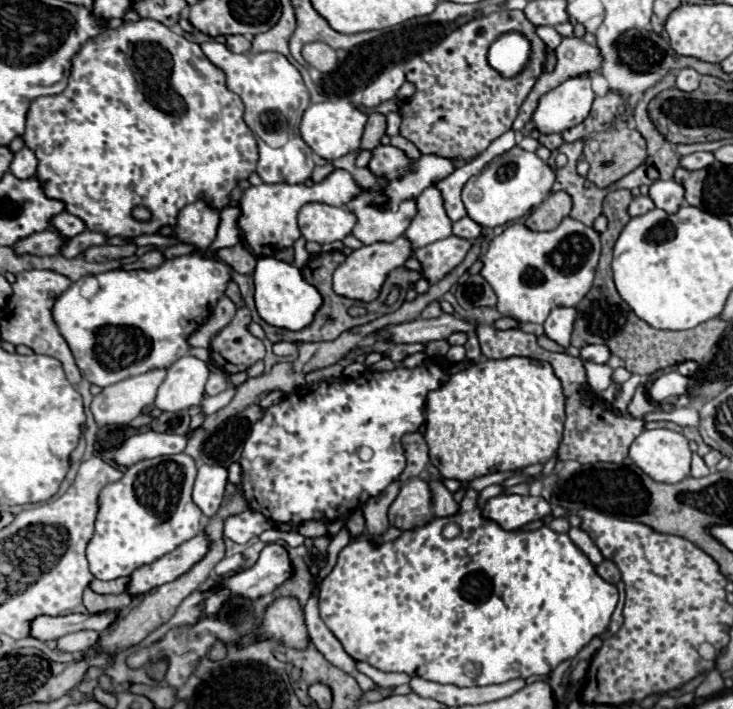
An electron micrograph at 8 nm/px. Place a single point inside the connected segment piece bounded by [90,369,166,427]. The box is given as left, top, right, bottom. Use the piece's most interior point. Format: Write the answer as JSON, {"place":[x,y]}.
{"place":[118,404]}

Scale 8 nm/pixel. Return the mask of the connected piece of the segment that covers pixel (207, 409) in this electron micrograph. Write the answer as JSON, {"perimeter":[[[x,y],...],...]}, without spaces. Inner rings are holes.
{"perimeter":[[[228,389],[228,391],[224,391],[224,393],[220,393],[220,395],[214,395],[214,397],[204,397],[202,403],[200,403],[200,407],[202,407],[202,415],[208,417],[208,415],[216,413],[218,409],[226,407],[226,405],[230,403],[232,397],[234,397],[234,389]]]}

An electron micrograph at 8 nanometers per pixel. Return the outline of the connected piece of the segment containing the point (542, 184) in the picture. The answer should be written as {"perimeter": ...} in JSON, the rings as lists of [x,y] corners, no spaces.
{"perimeter":[[[512,147],[504,155],[498,155],[492,163],[484,167],[484,171],[472,177],[462,189],[462,203],[472,221],[480,227],[498,227],[508,221],[516,221],[524,217],[530,209],[538,207],[552,189],[554,171],[536,155],[528,153],[520,147]]]}

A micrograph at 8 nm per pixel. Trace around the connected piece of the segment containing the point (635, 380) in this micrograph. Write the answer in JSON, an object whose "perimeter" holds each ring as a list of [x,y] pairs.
{"perimeter":[[[632,375],[632,377],[622,385],[622,389],[620,389],[620,397],[618,397],[618,401],[614,403],[614,407],[616,407],[620,413],[626,413],[626,405],[630,403],[630,399],[632,399],[636,387],[640,385],[640,381],[642,381],[640,375]]]}

